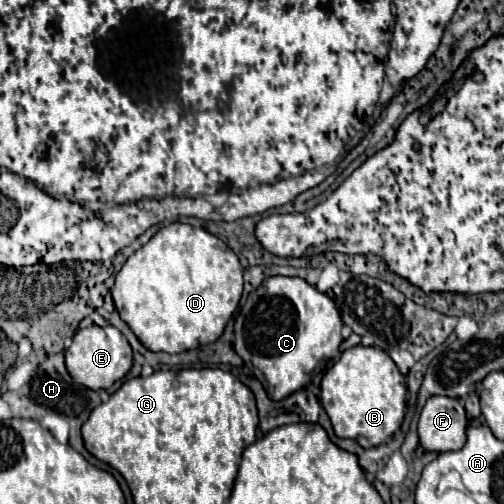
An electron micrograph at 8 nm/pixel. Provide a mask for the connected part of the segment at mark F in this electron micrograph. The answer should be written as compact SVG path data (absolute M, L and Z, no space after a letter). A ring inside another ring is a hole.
M431 396L421 410L417 432L425 450L459 450L465 444L467 432L465 406L457 398Z

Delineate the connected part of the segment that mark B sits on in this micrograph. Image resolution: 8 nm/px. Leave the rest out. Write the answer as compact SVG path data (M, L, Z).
M353 346L327 369L321 380L321 406L339 438L357 440L363 448L383 444L401 426L407 386L391 356L377 346Z

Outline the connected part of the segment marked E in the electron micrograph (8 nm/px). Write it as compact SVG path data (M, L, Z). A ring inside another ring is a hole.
M93 324L76 331L73 344L65 350L65 364L69 366L67 370L77 384L83 384L91 390L107 390L127 374L133 364L133 356L127 338L117 328L102 328Z

